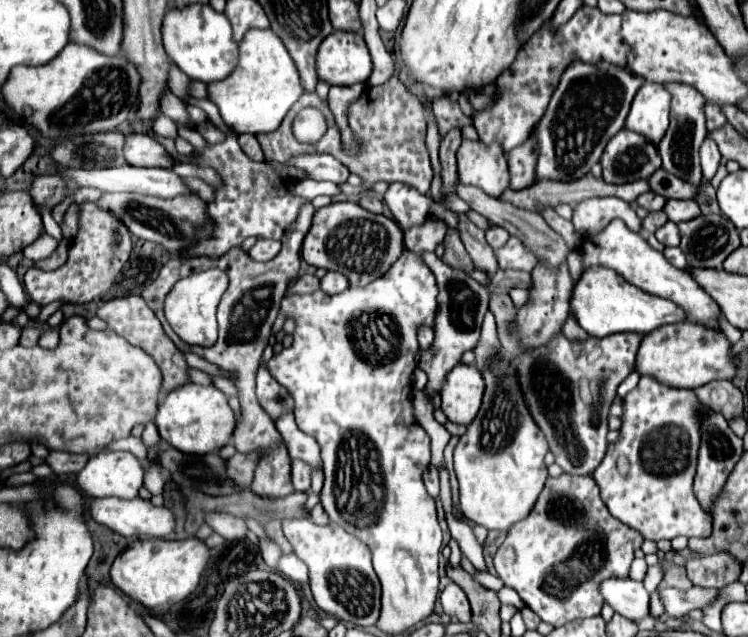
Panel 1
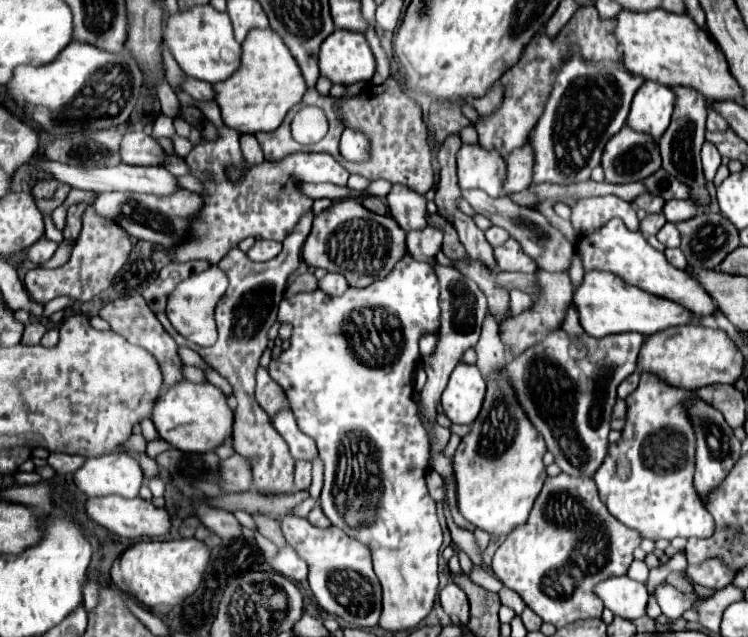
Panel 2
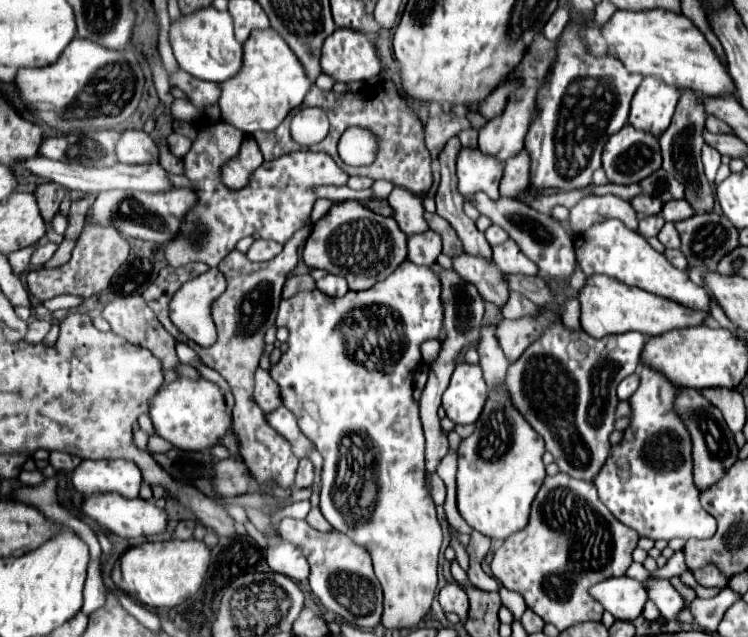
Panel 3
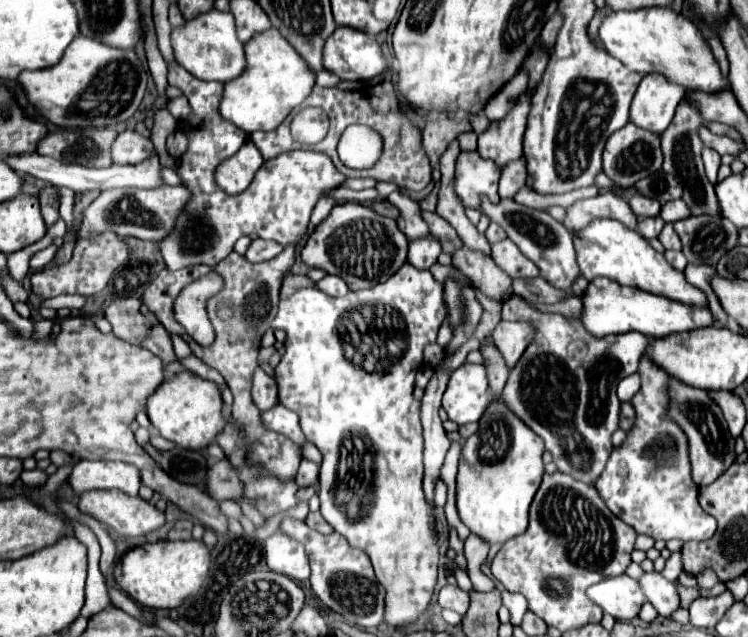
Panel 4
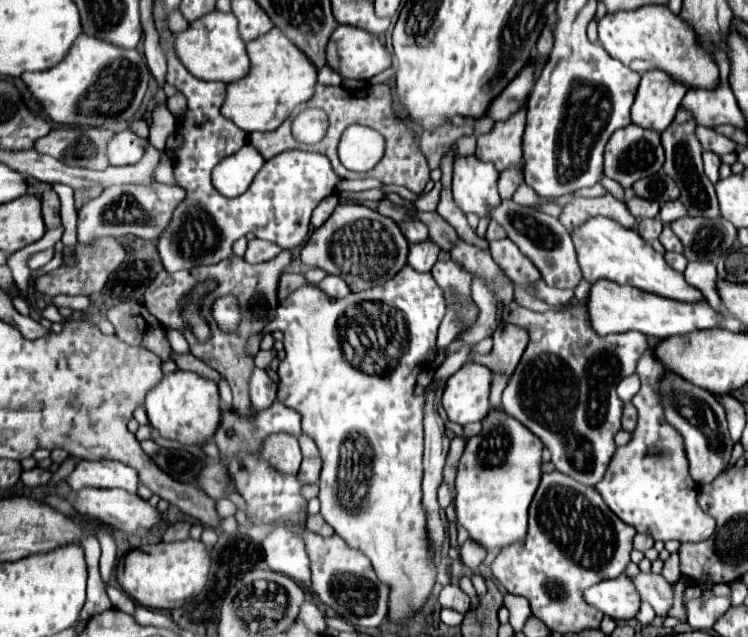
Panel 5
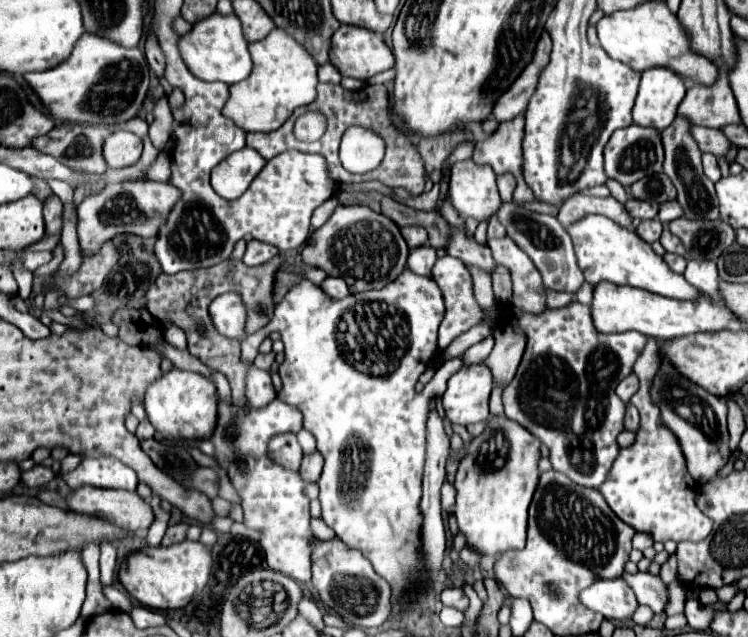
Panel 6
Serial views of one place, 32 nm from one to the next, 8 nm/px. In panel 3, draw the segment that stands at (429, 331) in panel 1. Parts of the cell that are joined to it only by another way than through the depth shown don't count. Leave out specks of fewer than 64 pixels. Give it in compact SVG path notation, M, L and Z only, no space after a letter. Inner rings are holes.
M438 339L427 340L422 344L422 360L424 363L431 363L436 360L440 351L440 343Z

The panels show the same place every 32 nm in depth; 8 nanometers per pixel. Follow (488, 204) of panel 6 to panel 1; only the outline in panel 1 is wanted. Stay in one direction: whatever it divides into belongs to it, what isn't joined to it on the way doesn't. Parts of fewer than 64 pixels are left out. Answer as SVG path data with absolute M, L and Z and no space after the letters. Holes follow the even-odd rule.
M464 140L458 148L458 180L482 188L494 198L500 196L508 186L508 164L502 148Z

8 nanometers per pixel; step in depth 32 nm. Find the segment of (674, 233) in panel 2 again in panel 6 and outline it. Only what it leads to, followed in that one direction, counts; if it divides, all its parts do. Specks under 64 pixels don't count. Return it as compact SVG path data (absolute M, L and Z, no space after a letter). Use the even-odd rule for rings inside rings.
M666 228L660 236L660 244L666 248L666 252L672 252L672 254L678 254L678 256L686 256L686 248L684 244L680 242L680 238L676 238L674 234L670 234L670 230Z

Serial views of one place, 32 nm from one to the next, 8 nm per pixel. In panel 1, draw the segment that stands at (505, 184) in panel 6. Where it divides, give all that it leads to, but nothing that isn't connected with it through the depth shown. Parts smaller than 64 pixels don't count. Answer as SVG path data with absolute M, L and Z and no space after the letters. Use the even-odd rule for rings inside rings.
M528 138L522 146L514 148L508 154L508 168L510 168L510 184L508 190L524 190L534 182L534 168L536 168L536 140Z

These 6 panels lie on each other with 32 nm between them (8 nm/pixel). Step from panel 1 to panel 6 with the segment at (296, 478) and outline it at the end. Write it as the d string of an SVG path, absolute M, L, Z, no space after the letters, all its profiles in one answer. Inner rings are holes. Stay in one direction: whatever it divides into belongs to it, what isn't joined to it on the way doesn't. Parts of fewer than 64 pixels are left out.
M318 450L312 454L304 454L302 466L300 466L302 480L304 482L318 482L320 474L322 474L322 466L324 466L324 460L322 460L322 454Z

